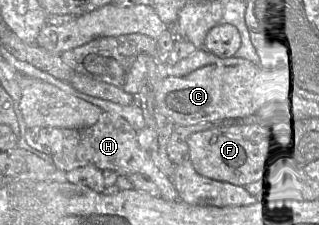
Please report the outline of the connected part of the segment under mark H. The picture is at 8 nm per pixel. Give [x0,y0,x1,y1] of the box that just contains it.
[25,111,178,201]

